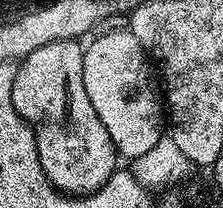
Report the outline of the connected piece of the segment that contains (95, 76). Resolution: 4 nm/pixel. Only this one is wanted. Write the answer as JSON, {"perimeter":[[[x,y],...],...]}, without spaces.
{"perimeter":[[[130,28],[109,31],[109,35],[95,37],[92,42],[83,50],[83,74],[89,103],[93,103],[97,119],[105,123],[105,131],[109,131],[109,139],[113,139],[120,158],[144,155],[165,134],[165,101],[152,62]]]}

